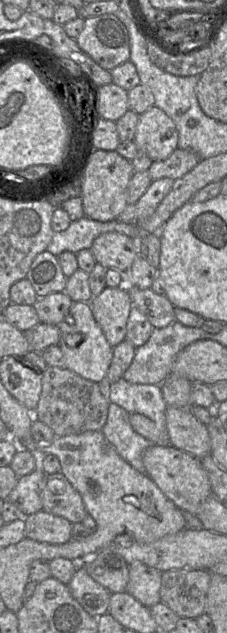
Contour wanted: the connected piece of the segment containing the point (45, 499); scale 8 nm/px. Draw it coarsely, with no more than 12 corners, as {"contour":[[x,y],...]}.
{"contour":[[61,473],[41,482],[43,510],[80,523],[87,510]]}

